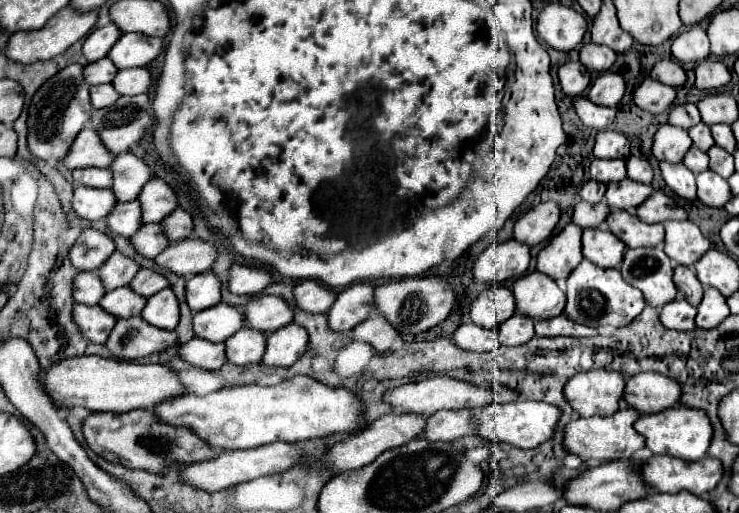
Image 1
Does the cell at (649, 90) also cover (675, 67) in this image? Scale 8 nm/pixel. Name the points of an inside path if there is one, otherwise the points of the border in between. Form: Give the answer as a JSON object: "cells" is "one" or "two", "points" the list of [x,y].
{"cells":"two","points":[[649,75],[653,80],[658,80],[663,84],[674,86],[677,89]]}

